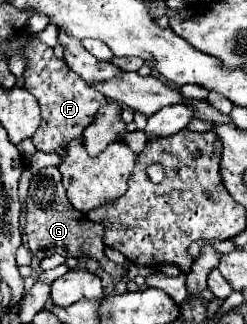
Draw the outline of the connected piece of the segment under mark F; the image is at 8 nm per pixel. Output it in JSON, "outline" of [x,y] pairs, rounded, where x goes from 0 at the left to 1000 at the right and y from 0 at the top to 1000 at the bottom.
{"outline":[[[154,114],[105,120],[89,176],[105,188],[97,275],[121,281],[154,306],[162,336],[170,336],[170,380],[162,380],[154,404],[138,410],[130,435],[154,466],[267,478],[275,441],[332,417],[332,404],[348,398],[348,386],[364,380],[381,349],[413,324],[429,324],[437,306],[405,281],[332,256],[332,244],[316,244],[316,231],[300,231],[300,219],[283,219],[283,207],[267,207],[267,194],[251,182],[227,182],[211,151],[194,139],[178,139]]]}

